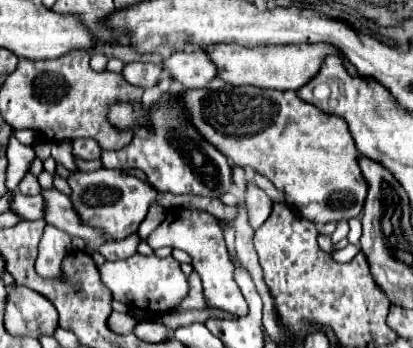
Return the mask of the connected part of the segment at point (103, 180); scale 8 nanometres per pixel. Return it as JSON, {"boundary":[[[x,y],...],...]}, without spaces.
{"boundary":[[[96,170],[96,172],[72,172],[68,178],[72,188],[72,204],[80,212],[82,220],[88,226],[102,228],[110,238],[122,240],[128,234],[136,232],[142,220],[146,218],[150,202],[156,198],[156,190],[136,176],[126,176],[120,170]]]}

